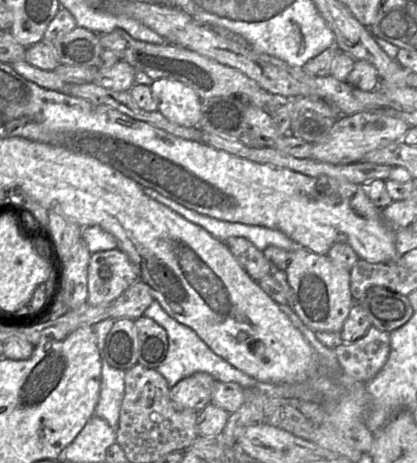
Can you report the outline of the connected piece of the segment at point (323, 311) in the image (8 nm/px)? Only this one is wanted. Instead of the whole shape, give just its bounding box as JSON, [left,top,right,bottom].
[263,246,354,332]

